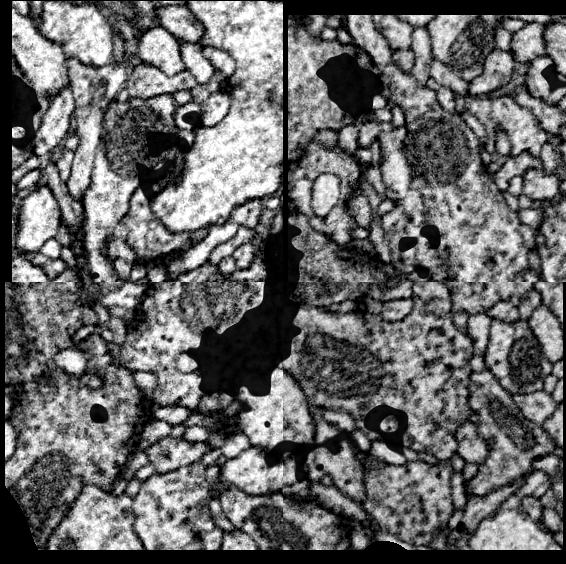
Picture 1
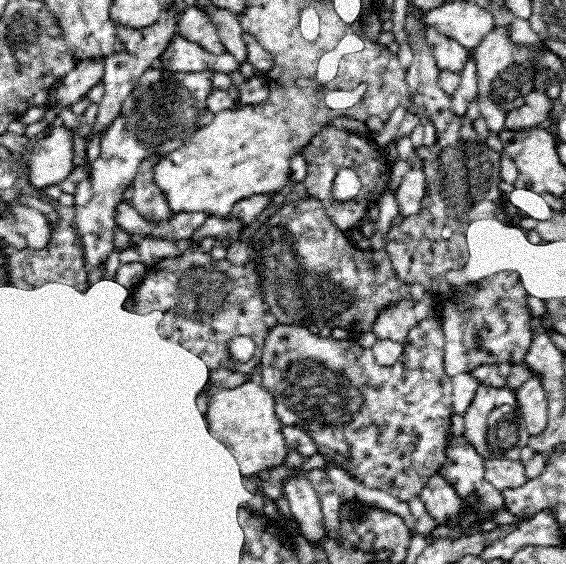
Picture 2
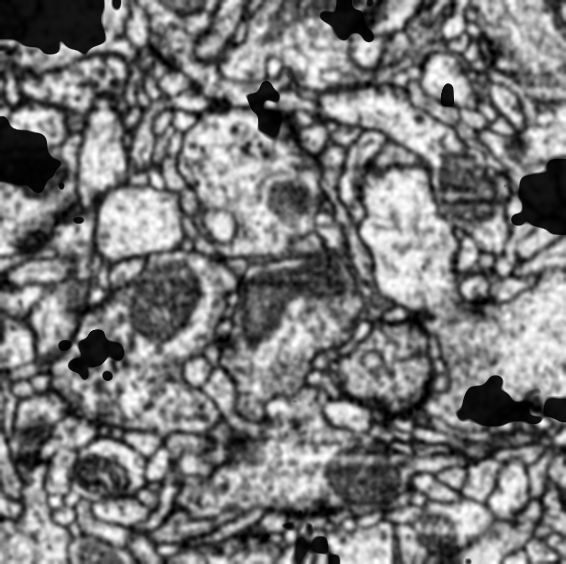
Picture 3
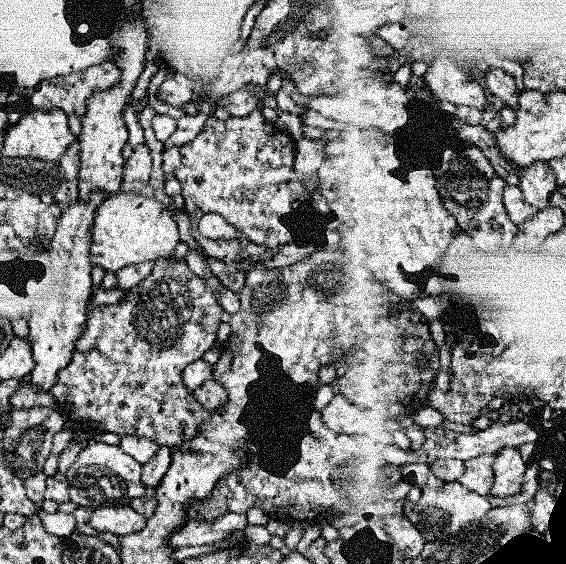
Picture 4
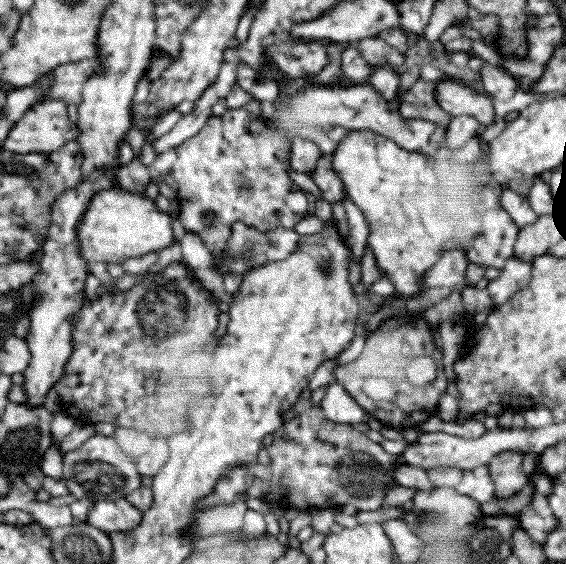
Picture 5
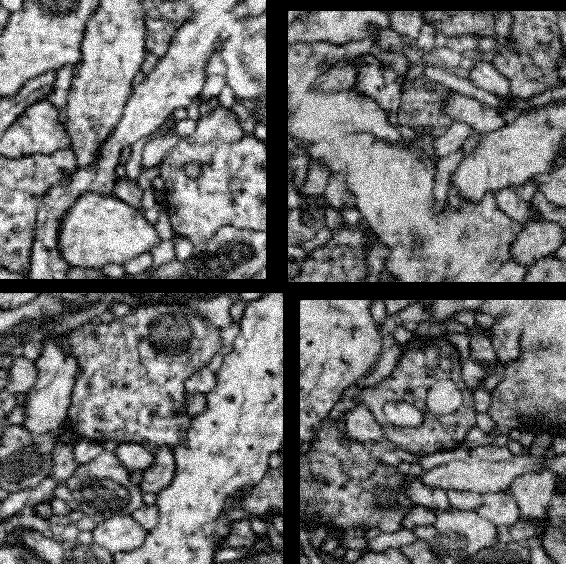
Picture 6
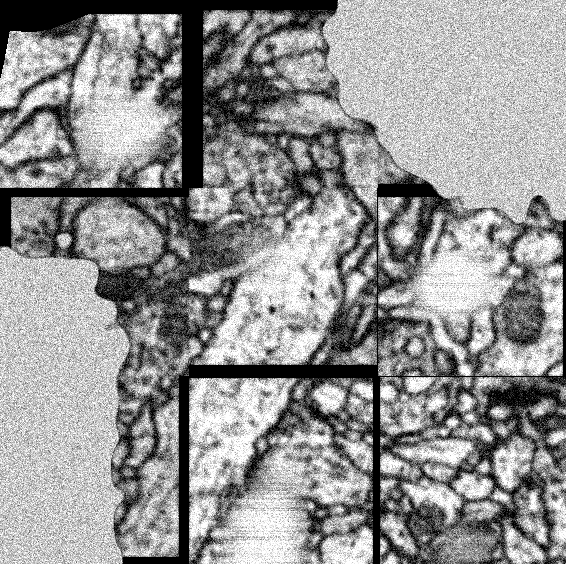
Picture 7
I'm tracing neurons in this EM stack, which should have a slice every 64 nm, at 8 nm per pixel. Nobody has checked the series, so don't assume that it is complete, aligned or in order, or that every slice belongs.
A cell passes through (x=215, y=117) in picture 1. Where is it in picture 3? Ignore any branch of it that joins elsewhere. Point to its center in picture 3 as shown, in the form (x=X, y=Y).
(x=475, y=289)

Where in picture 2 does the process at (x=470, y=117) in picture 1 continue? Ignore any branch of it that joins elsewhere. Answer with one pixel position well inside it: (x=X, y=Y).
(x=510, y=171)

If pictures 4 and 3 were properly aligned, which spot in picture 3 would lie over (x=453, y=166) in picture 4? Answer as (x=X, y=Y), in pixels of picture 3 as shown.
(x=453, y=173)

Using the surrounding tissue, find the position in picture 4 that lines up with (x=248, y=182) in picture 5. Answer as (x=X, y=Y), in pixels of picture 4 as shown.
(x=248, y=189)

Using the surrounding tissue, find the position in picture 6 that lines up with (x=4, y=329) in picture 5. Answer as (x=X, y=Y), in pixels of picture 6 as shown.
(x=12, y=347)

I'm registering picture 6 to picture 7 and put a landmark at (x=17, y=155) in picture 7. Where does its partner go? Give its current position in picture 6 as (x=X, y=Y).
(x=16, y=146)

